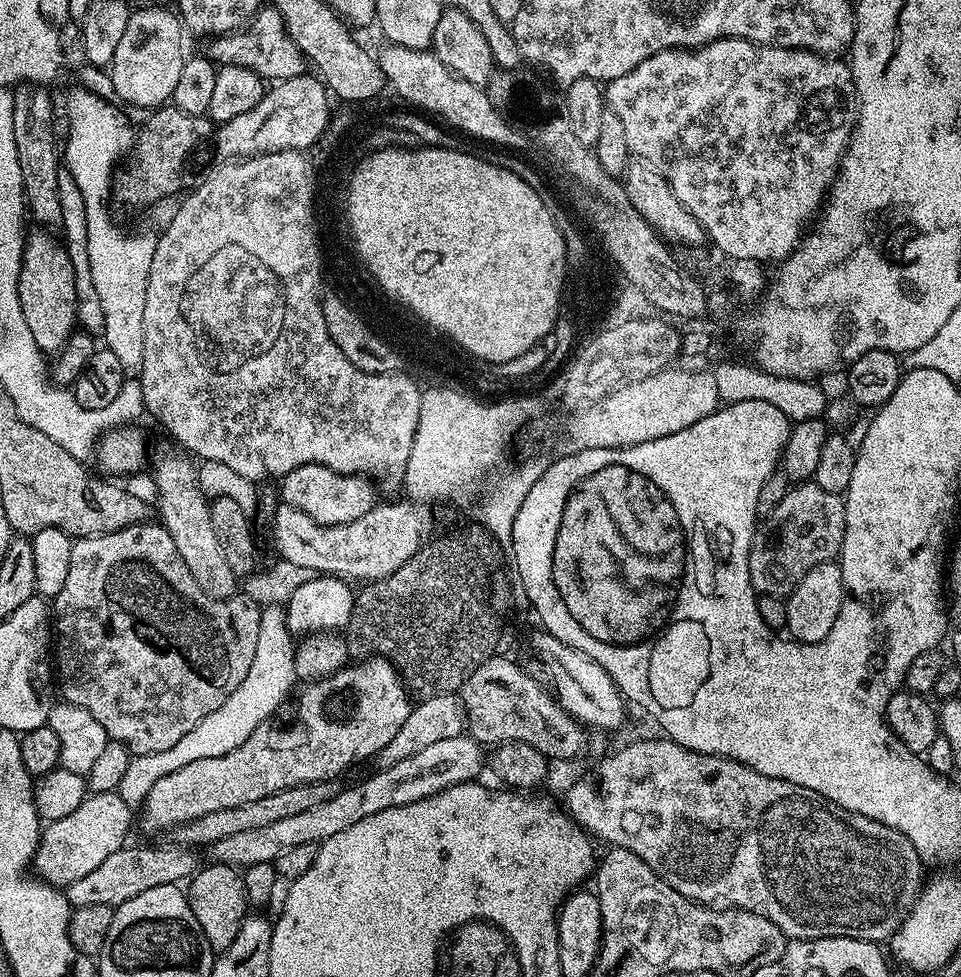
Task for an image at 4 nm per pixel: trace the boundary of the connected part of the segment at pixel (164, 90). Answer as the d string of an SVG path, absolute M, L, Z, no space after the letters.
M140 8L136 12L135 9L129 15L126 30L122 33L118 47L114 49L114 58L110 65L112 88L117 96L115 99L125 100L120 101L125 105L133 104L136 108L148 108L147 110L167 105L172 99L174 85L182 74L186 59L183 35L185 36L182 21L175 11Z

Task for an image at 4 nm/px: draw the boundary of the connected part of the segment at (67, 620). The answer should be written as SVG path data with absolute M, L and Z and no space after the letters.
M145 522L126 526L122 530L114 530L101 536L81 536L70 550L70 571L66 573L66 582L62 590L54 598L54 672L58 677L58 692L65 701L74 706L82 706L82 710L90 710L94 719L106 730L109 740L127 744L133 756L158 754L162 750L170 750L174 742L179 742L206 714L218 710L234 690L238 690L242 678L250 670L250 662L254 662L254 649L258 647L258 626L260 625L261 605L243 594L229 596L226 600L216 600L207 596L194 582L194 574L190 574L190 566L182 562L182 554L178 554L178 546L174 546L174 538L159 522Z

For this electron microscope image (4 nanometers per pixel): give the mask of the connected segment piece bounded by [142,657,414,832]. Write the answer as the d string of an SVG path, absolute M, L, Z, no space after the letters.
M380 657L371 660L352 662L337 668L327 678L316 678L300 696L296 704L296 716L300 719L300 732L292 728L288 732L288 740L280 740L276 732L272 732L272 724L265 722L238 746L238 750L230 750L230 754L218 758L198 758L198 762L190 762L190 766L182 766L182 770L174 770L174 774L166 774L166 778L158 778L154 786L150 786L150 794L143 802L144 824L152 832L170 826L176 828L186 821L206 814L214 814L214 810L230 810L230 806L242 806L246 802L258 802L258 798L266 798L266 794L274 794L278 790L286 790L299 784L313 784L319 780L335 781L339 772L347 770L351 764L359 760L379 757L380 751L398 734L398 726L406 722L406 718L414 707L408 701L409 691L404 687L399 673L388 661Z

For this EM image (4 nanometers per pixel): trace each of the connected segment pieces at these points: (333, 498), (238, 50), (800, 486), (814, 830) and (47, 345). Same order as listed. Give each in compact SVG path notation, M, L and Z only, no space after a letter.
M307 464L290 470L280 481L279 499L285 504L302 510L322 526L342 526L346 522L358 522L378 503L378 488L367 476L344 476L321 464Z
M271 6L259 8L252 19L235 32L227 32L207 41L206 55L217 66L246 66L254 70L265 82L289 80L305 75L306 57L294 46L294 42L284 33L284 23L278 10Z
M800 482L789 487L786 498L778 502L769 516L763 517L752 536L748 551L752 588L760 596L788 597L806 570L835 561L841 555L845 534L843 495L830 494L830 490L822 490L815 482Z
M659 738L660 740L636 740L633 744L624 744L617 752L612 752L600 764L600 788L595 788L588 780L580 780L568 792L568 808L566 812L569 817L589 836L597 841L605 840L605 845L613 848L625 848L634 854L638 854L638 858L642 858L642 862L646 862L646 866L650 866L650 870L660 879L665 880L674 890L678 890L678 894L685 896L687 900L694 900L698 904L707 904L709 906L723 906L725 908L739 908L741 912L753 912L762 918L766 918L770 922L774 922L774 926L778 926L778 930L782 930L782 934L789 941L793 940L817 940L818 938L858 938L859 940L871 940L873 942L891 941L892 935L902 926L902 922L908 916L909 910L916 905L916 900L920 897L920 893L926 883L924 877L925 861L920 859L918 850L914 850L914 846L905 836L898 834L898 830L894 830L890 826L886 826L882 822L874 822L874 818L866 818L862 814L854 814L850 810L846 810L842 806L838 806L834 802L830 802L826 798L822 798L822 794L818 794L814 790L806 790L806 786L798 786L794 782L786 782L782 778L770 778L766 774L758 774L758 770L750 770L750 766L739 764L737 760L728 760L724 756L711 756L710 754L702 754L694 750L686 750L681 744L675 744L674 741L667 738Z
M48 230L29 231L24 242L24 253L22 254L22 270L18 282L18 294L22 302L22 314L24 315L24 327L32 336L37 349L41 353L52 352L59 354L63 352L72 333L77 331L76 324L76 268L68 257L68 252L55 240L53 233Z

